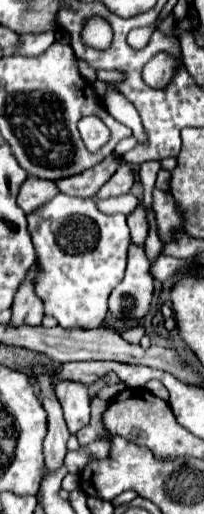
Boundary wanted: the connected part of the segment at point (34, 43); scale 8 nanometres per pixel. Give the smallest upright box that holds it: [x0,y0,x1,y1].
[19,32,55,56]

